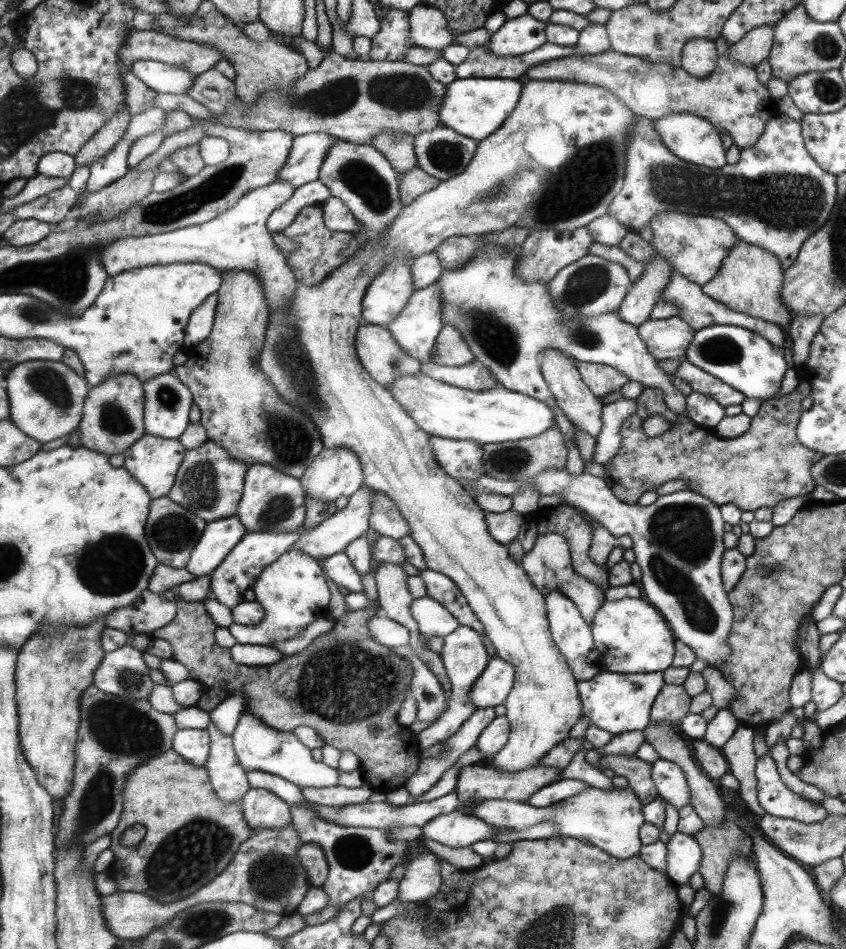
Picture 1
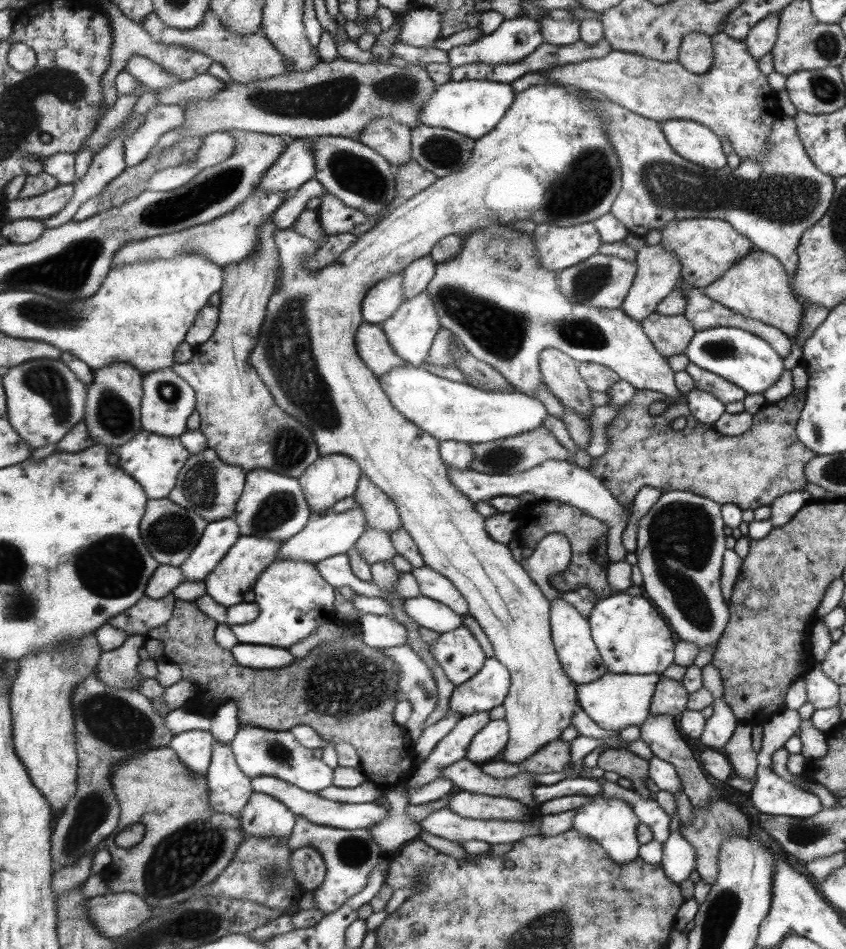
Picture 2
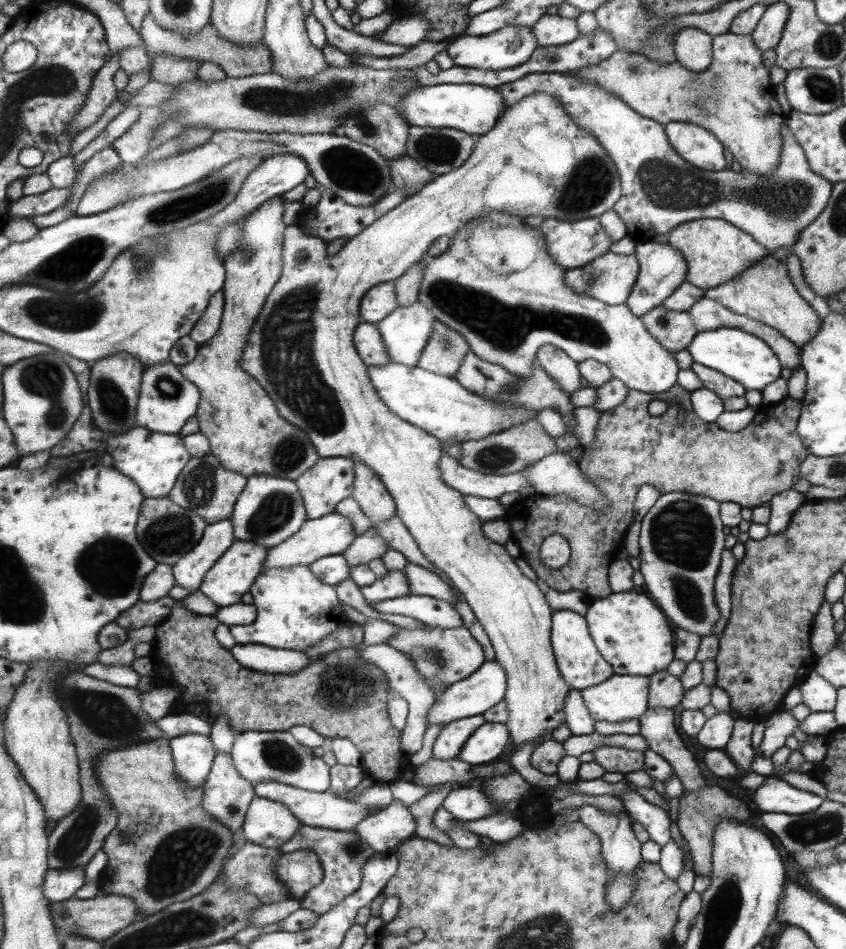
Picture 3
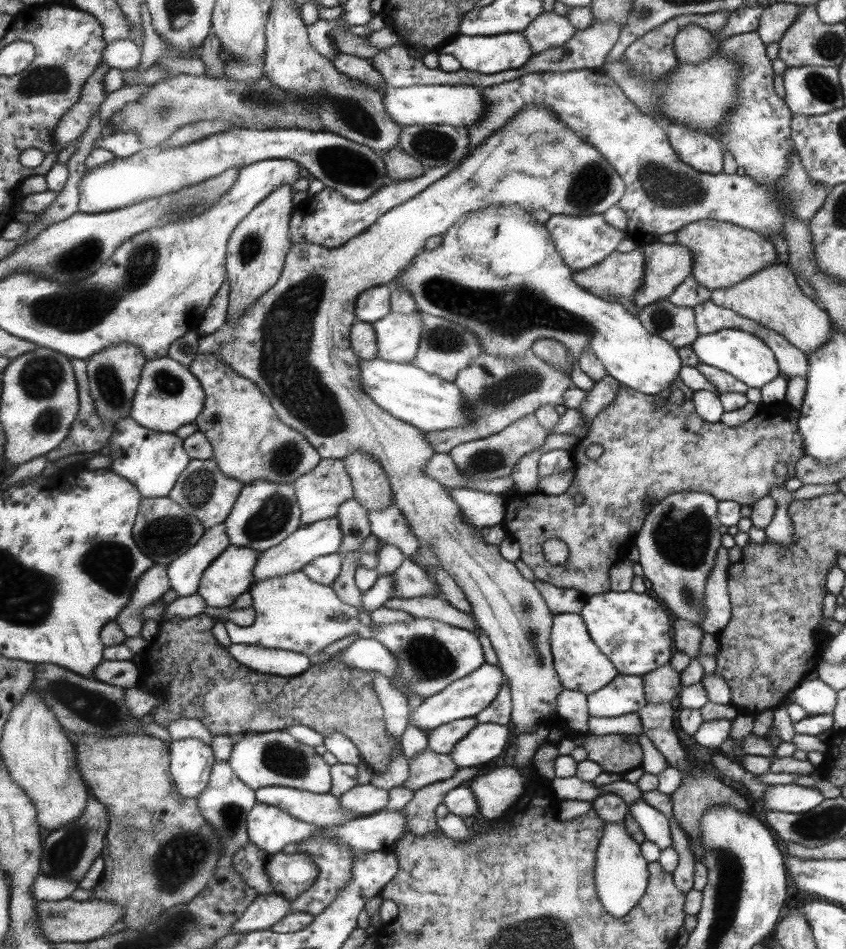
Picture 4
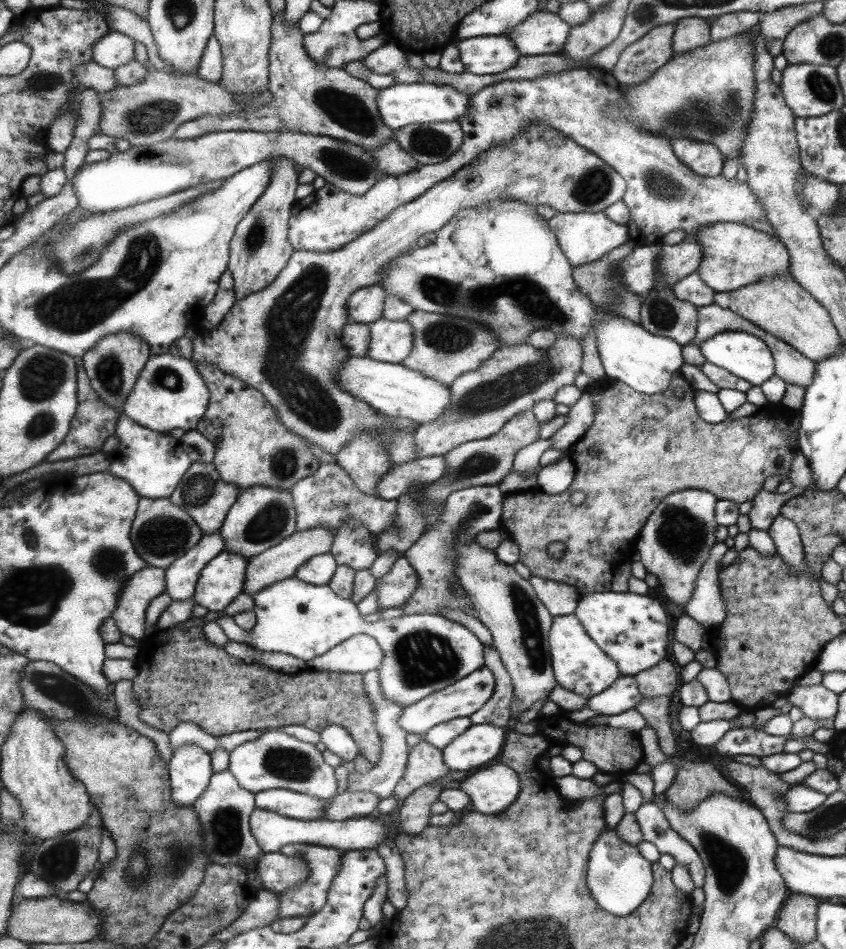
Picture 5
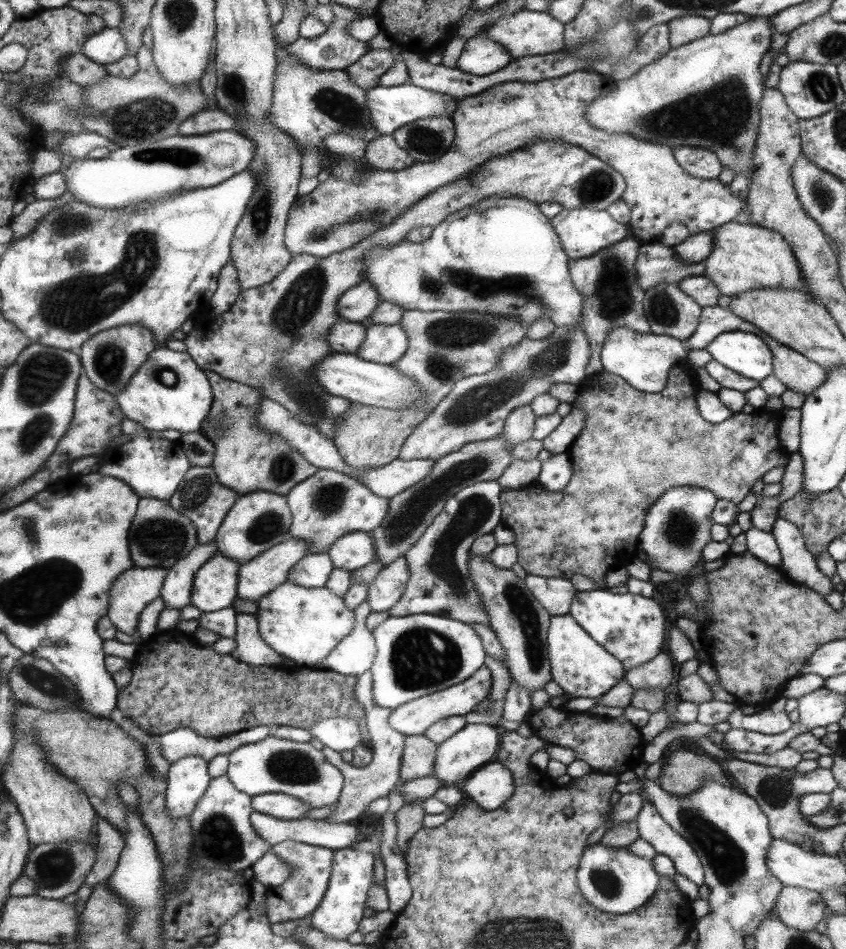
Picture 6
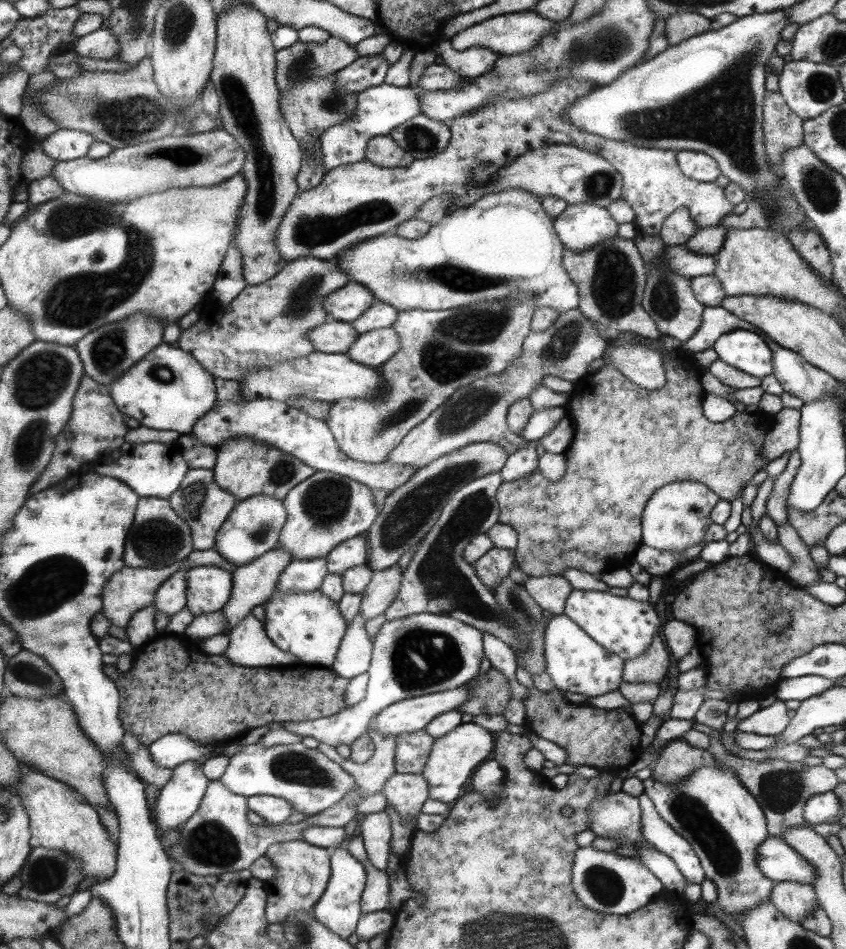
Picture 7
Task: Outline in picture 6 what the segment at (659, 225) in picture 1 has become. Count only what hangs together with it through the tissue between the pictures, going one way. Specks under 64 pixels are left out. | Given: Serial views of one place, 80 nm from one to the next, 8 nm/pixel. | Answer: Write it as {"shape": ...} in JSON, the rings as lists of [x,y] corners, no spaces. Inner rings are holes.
{"shape":[[[733,220],[715,227],[710,232],[710,237],[712,243],[707,258],[702,261],[704,264],[702,275],[717,287],[721,296],[731,296],[760,288],[779,287],[797,289],[814,298],[802,283],[796,257],[793,256],[792,249],[780,233]]]}

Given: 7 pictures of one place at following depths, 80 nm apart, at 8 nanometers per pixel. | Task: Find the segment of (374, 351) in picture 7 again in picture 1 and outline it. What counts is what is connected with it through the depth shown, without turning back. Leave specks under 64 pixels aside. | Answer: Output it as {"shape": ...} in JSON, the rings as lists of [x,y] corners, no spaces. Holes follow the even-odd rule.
{"shape":[[[431,283],[425,288],[414,290],[408,298],[400,315],[393,319],[385,328],[392,333],[392,337],[402,349],[419,362],[423,363],[429,358],[429,354],[436,342],[436,336],[443,326],[441,316],[441,297],[437,283]]]}

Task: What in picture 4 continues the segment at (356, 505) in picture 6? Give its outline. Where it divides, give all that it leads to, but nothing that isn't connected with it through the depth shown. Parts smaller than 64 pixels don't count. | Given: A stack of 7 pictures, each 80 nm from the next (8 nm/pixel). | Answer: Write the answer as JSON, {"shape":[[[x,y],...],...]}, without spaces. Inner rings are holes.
{"shape":[[[321,458],[311,472],[295,479],[292,485],[296,492],[297,504],[301,510],[300,526],[335,518],[340,510],[340,505],[353,499],[351,476],[349,476],[341,459]],[[396,504],[387,506],[383,516],[372,518],[369,527],[381,544],[397,547],[405,559],[411,559],[417,553],[419,541],[408,530]]]}

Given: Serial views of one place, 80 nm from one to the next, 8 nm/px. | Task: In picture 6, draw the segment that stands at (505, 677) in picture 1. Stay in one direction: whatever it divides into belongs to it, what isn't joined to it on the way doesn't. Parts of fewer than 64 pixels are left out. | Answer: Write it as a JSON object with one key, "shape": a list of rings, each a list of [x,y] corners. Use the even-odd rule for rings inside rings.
{"shape":[[[485,666],[480,667],[475,674],[460,683],[444,688],[431,694],[411,699],[397,708],[393,708],[387,717],[388,725],[405,736],[417,736],[427,731],[432,724],[448,716],[463,716],[473,711],[486,696],[491,688],[491,673]]]}

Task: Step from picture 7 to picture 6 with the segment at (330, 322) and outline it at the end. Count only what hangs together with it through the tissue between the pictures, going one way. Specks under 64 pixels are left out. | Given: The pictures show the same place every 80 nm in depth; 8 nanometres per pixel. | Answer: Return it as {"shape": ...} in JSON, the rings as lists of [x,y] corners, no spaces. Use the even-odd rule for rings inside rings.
{"shape":[[[339,320],[329,329],[326,339],[334,352],[355,355],[366,338],[366,329],[359,323]]]}

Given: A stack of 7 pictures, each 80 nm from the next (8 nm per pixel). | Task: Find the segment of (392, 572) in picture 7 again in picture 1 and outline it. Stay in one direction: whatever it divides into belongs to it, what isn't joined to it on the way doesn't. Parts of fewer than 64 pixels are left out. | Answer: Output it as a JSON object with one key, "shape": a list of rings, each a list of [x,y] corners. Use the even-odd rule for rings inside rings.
{"shape":[[[428,569],[419,572],[418,576],[425,584],[426,595],[446,608],[459,625],[484,634],[481,621],[477,620],[475,613],[468,607],[468,601],[447,576]]]}

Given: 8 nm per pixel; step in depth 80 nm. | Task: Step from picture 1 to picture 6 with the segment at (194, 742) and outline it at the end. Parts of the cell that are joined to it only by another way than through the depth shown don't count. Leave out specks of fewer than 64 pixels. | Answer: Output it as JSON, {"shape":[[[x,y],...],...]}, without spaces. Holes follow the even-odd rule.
{"shape":[[[191,755],[176,760],[168,772],[168,811],[172,817],[191,816],[211,783],[208,762]]]}

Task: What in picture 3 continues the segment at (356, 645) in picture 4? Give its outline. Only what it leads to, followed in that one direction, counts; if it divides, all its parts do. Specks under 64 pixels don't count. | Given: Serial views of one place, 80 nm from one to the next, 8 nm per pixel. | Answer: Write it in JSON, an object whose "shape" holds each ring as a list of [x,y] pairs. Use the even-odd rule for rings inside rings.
{"shape":[[[384,644],[377,645],[361,645],[357,648],[357,656],[360,656],[365,662],[378,666],[388,676],[388,686],[395,691],[408,704],[408,715],[404,728],[400,730],[400,747],[405,754],[413,754],[419,747],[422,739],[422,734],[428,725],[426,716],[428,710],[434,705],[436,691],[432,689],[428,682],[421,676],[415,668],[414,662],[399,652],[392,650]]]}

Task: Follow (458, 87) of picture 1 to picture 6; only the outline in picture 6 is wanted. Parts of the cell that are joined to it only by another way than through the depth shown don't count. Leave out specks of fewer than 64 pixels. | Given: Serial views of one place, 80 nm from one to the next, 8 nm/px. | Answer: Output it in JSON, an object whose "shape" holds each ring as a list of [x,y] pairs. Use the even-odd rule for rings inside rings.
{"shape":[[[410,83],[393,87],[375,85],[374,88],[365,92],[365,106],[372,120],[372,127],[381,135],[391,135],[398,128],[405,127],[420,118],[437,118],[438,116],[451,118],[457,103],[456,98],[429,92]]]}

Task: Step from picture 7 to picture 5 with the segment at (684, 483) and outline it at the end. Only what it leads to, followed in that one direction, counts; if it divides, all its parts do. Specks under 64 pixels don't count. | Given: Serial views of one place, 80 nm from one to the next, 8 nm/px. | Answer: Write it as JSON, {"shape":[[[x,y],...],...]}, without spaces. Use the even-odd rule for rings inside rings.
{"shape":[[[706,489],[672,492],[656,506],[636,540],[638,561],[645,567],[646,574],[657,578],[663,596],[679,608],[684,608],[691,598],[697,573],[715,546],[713,532],[719,528],[715,524],[715,502],[719,502],[719,498]]]}

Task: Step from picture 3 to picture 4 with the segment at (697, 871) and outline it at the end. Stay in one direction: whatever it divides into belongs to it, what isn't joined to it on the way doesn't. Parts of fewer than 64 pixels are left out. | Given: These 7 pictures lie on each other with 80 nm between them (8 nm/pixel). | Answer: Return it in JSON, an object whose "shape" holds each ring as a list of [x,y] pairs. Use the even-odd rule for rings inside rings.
{"shape":[[[692,771],[690,774],[683,775],[681,785],[669,797],[672,802],[672,815],[688,839],[692,856],[701,861],[704,860],[702,832],[700,831],[700,818],[702,818],[702,814],[712,808],[712,806],[732,806],[739,812],[749,812],[747,802],[737,792],[731,788],[727,788],[727,786],[723,786],[722,782],[715,780],[713,776],[700,774],[700,772]]]}

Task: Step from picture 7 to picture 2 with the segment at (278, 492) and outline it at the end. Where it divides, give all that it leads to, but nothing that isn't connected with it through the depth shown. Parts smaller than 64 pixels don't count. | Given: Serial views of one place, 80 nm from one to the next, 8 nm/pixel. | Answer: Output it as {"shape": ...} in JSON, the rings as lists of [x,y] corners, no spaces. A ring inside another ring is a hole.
{"shape":[[[272,214],[258,226],[256,250],[242,262],[228,264],[223,268],[223,283],[217,292],[220,296],[220,309],[216,327],[203,344],[196,346],[195,358],[185,364],[176,363],[175,371],[194,388],[199,416],[198,429],[206,436],[206,446],[215,450],[221,460],[229,465],[239,465],[246,473],[254,467],[261,467],[298,479],[319,458],[319,448],[310,428],[276,404],[268,386],[250,363],[250,354],[258,343],[262,323],[266,318],[269,297],[274,292],[274,272],[279,267],[276,243],[272,237],[276,228],[271,217]]]}

